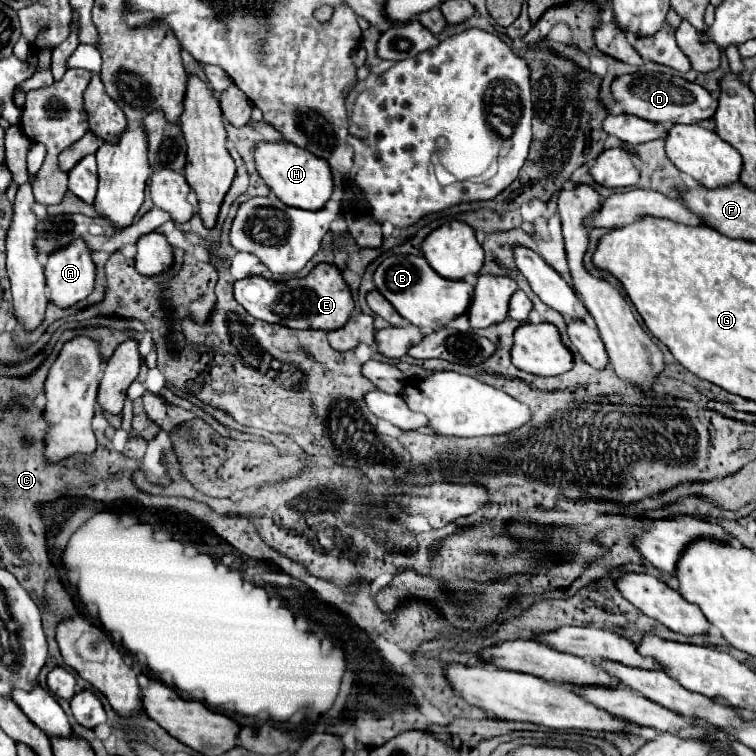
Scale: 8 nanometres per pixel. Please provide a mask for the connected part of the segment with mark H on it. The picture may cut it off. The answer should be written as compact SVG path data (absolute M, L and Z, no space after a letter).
M289 140L277 142L257 142L255 144L255 166L265 184L275 192L283 204L301 210L319 210L333 194L333 176L329 164L311 152L291 144Z

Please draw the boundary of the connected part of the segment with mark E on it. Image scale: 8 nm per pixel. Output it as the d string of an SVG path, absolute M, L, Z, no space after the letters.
M317 264L305 278L269 280L247 276L235 282L235 300L253 316L293 330L337 330L353 312L353 298L341 272L331 264Z

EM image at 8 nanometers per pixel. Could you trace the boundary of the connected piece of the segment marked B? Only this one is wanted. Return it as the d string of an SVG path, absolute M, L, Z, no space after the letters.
M389 256L379 264L373 278L377 290L393 304L393 308L419 328L443 328L449 320L467 312L473 296L471 284L443 280L423 256Z

